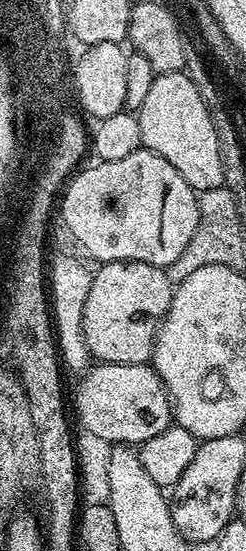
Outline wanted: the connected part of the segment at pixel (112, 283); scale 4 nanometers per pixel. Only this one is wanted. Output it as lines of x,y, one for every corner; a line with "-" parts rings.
143,261
100,264
91,281
91,293
87,293
87,305
83,305
83,337
87,341
90,356
97,363
149,363
153,357
153,343
157,340
157,328
171,305
174,290
175,284
167,281
163,267
147,265

